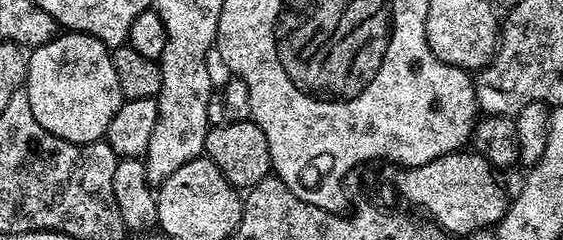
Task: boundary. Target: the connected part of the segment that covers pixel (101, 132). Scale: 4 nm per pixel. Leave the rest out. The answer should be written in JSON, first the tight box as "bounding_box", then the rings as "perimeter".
{"bounding_box":[23,31,123,143],"perimeter":[[[69,31],[58,34],[41,47],[32,48],[27,62],[29,71],[25,74],[23,89],[29,94],[35,121],[55,133],[55,137],[72,143],[104,140],[111,117],[119,113],[123,102],[110,48],[94,35]]]}

